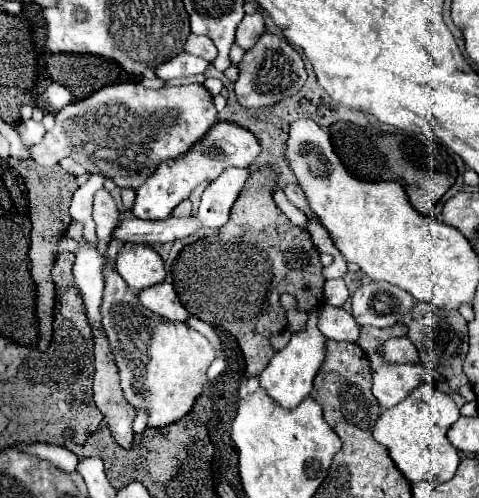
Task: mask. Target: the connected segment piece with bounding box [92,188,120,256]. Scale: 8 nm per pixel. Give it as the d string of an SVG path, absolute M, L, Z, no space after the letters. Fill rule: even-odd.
M98 190L94 196L94 210L92 210L92 218L96 222L96 234L98 234L98 250L102 252L102 256L106 256L106 248L108 248L108 236L112 234L112 228L118 224L118 208L110 196L108 190Z

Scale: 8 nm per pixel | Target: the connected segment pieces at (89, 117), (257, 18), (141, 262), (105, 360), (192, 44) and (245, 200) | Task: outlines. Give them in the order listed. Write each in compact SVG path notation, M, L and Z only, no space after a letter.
M138 82L110 84L92 96L72 102L56 114L56 130L60 132L60 140L56 140L56 156L74 158L78 164L86 168L90 174L102 174L118 188L138 190L140 184L158 168L164 160L174 160L190 152L202 136L218 122L218 112L212 104L210 92L202 84L182 84L182 86L164 86L160 90L144 88Z
M260 12L244 16L240 26L236 28L236 44L240 48L248 50L256 44L256 40L262 36L262 32L264 32L264 18Z
M124 244L116 256L116 270L136 292L164 280L164 262L160 254L144 244Z
M98 330L94 332L94 348L96 348L96 372L94 372L94 404L96 408L104 414L106 426L112 432L112 438L122 446L122 448L130 448L132 440L134 440L134 432L132 432L132 422L134 422L134 408L124 400L124 392L120 388L120 378L118 378L118 368L114 364L114 356L110 352L108 340L104 334L100 334Z
M190 34L190 36L188 36L188 40L186 40L186 44L184 44L184 50L186 50L188 54L200 56L200 58L204 58L204 60L208 60L208 62L214 62L214 58L216 58L216 54L218 54L214 42L212 42L210 38L198 36L198 34Z
M258 170L250 174L244 192L240 192L236 204L232 206L230 220L218 230L218 234L188 244L172 264L172 284L180 302L184 304L184 308L188 308L190 314L198 316L208 324L222 326L238 340L238 346L244 352L248 378L258 374L258 366L262 370L270 362L270 358L276 352L270 340L274 334L286 328L286 316L280 310L280 296L284 292L296 296L298 308L308 312L324 302L326 278L322 276L324 266L320 262L320 254L314 248L310 234L304 228L290 224L286 214L274 204L272 200L274 188L276 188L274 170Z

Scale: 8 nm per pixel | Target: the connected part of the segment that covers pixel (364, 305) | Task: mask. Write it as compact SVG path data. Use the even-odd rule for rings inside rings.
M372 280L352 294L352 316L358 326L388 328L394 326L414 304L416 300L402 288L384 280Z

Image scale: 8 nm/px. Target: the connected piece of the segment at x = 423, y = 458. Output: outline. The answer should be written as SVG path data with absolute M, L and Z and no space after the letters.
M424 382L410 392L406 400L396 404L396 408L384 410L376 420L372 436L380 442L400 472L408 478L408 482L418 480L434 480L448 482L460 464L458 450L448 442L448 428L460 418L460 410L454 400L440 392L434 384Z

